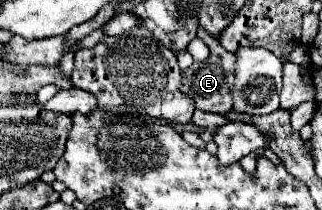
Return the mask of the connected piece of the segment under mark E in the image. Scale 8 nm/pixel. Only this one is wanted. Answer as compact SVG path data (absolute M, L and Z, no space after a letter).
M211 38L211 42L205 44L211 48L211 56L205 62L193 62L187 70L183 70L183 82L179 88L185 96L193 100L197 110L225 114L231 110L231 82L233 82L235 54L227 52L215 38Z

